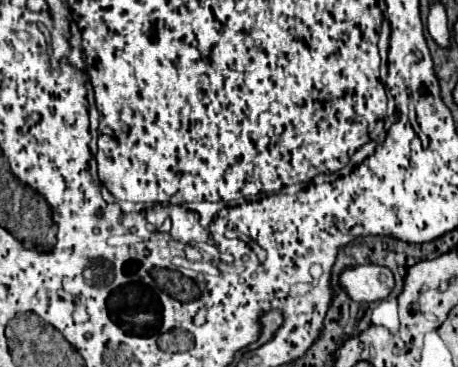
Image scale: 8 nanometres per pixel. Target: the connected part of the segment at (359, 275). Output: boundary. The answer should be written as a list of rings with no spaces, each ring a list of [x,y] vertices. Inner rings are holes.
[[[362,265],[346,269],[340,277],[340,283],[354,301],[382,301],[394,289],[394,275],[388,267]]]

